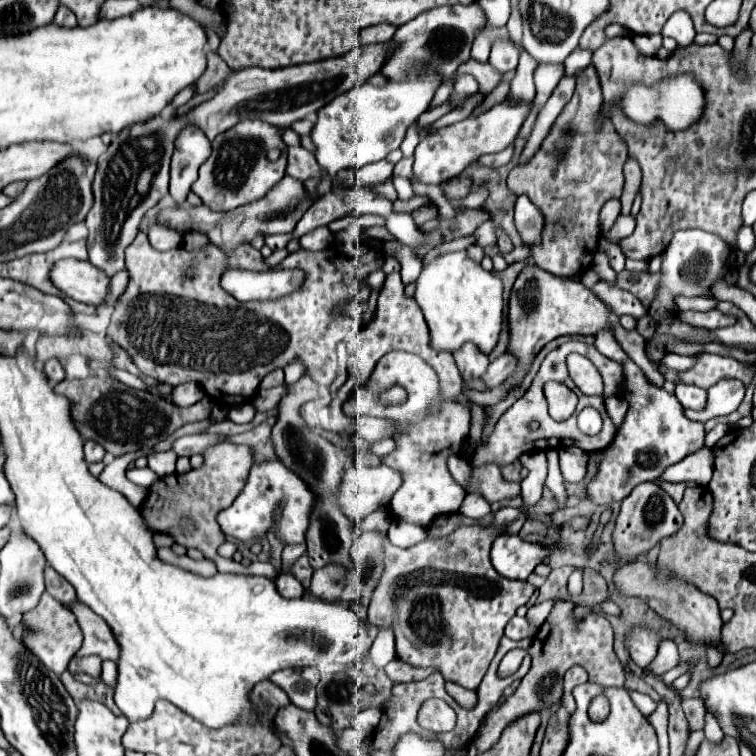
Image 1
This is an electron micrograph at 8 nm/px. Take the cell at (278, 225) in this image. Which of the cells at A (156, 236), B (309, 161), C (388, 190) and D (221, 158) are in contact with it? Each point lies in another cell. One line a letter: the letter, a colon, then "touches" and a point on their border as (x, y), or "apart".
A: touches (169, 226)
B: touches (295, 177)
C: apart
D: touches (245, 203)

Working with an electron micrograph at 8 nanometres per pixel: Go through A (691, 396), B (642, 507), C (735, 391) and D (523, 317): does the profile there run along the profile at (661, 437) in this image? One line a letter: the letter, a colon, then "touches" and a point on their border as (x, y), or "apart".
A: touches (678, 401)
B: touches (637, 485)
C: touches (690, 418)
D: touches (630, 356)

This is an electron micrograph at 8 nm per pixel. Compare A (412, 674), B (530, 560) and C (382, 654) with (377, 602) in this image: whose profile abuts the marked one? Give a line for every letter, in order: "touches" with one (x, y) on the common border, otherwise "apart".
A: touches (415, 666)
B: touches (494, 567)
C: touches (393, 638)

